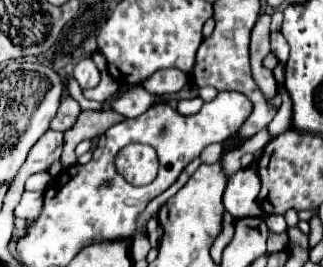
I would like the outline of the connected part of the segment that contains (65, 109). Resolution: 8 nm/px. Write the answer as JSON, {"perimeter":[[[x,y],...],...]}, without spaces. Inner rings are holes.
{"perimeter":[[[63,95],[61,103],[59,103],[59,109],[57,109],[57,115],[51,119],[51,129],[67,131],[75,123],[79,113],[81,113],[79,103],[75,99],[71,99],[69,95]]]}

